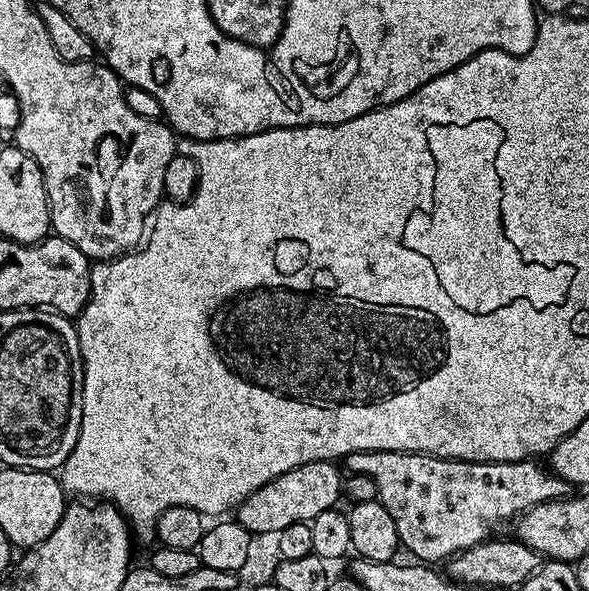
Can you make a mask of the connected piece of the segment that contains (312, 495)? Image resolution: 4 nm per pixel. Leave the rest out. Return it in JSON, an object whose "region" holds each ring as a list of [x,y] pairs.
{"region":[[[321,461],[307,463],[282,473],[272,483],[262,485],[262,489],[246,497],[244,502],[235,508],[235,522],[260,536],[267,531],[279,533],[295,523],[308,523],[318,517],[318,513],[333,510],[337,506],[336,498],[341,498],[342,495],[342,475],[336,472],[336,467],[335,462]]]}

